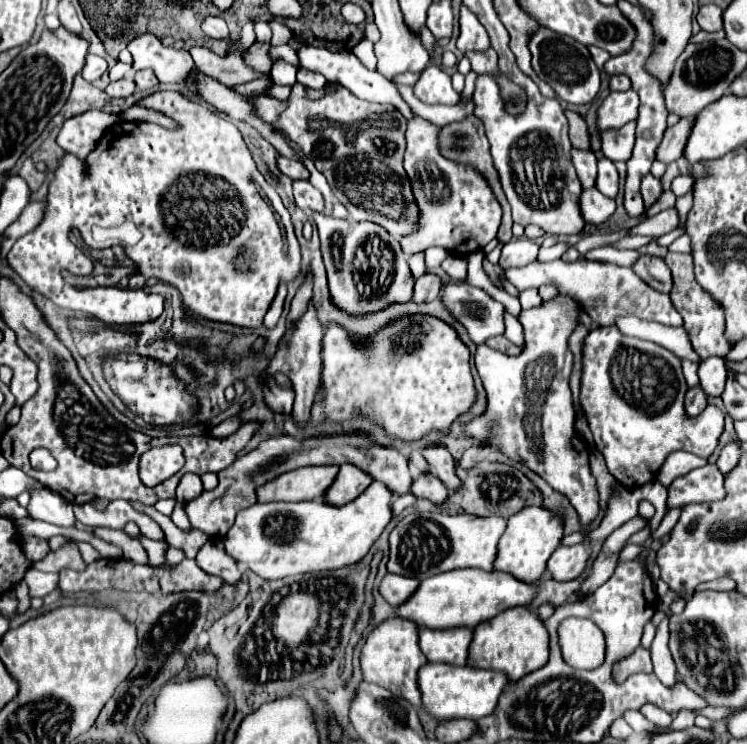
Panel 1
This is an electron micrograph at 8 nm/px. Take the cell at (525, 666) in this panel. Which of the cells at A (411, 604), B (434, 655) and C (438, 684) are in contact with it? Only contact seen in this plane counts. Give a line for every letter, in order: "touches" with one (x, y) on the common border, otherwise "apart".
A: touches (498, 613)
B: touches (468, 646)
C: touches (489, 669)

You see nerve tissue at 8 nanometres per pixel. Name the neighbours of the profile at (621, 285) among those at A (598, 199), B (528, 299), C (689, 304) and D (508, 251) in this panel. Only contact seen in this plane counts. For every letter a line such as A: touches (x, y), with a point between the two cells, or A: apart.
A: apart
B: touches (528, 288)
C: touches (675, 309)
D: touches (520, 266)

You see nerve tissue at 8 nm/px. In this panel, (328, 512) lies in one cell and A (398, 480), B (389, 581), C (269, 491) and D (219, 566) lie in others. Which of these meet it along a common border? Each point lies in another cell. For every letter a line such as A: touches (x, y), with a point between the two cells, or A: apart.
A: touches (235, 517)
B: apart
C: touches (289, 501)
D: touches (230, 554)

